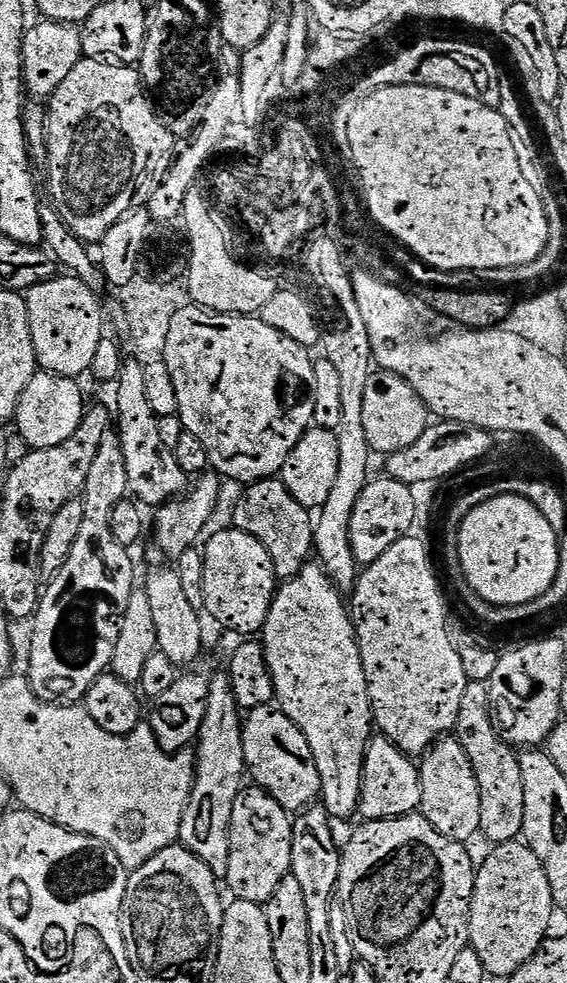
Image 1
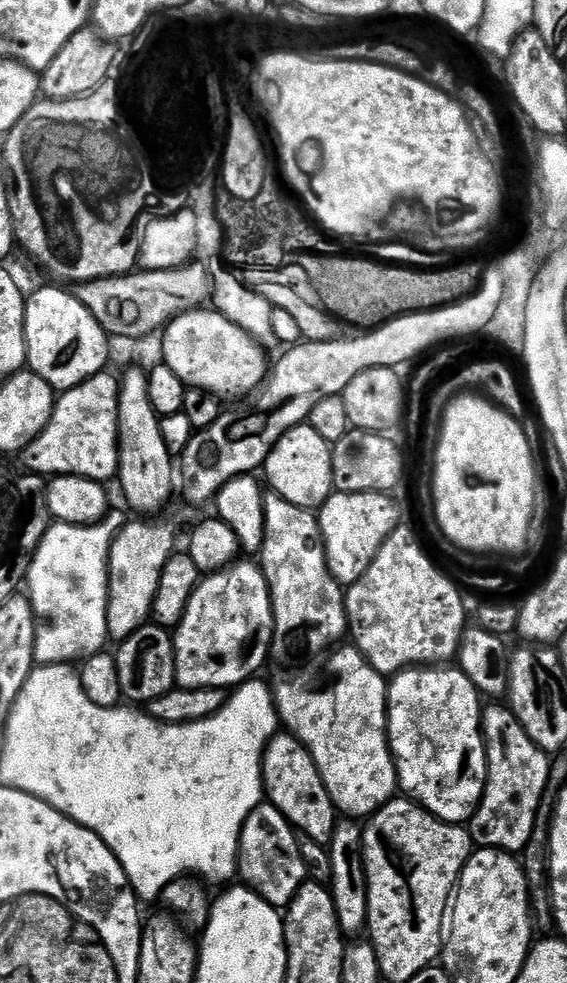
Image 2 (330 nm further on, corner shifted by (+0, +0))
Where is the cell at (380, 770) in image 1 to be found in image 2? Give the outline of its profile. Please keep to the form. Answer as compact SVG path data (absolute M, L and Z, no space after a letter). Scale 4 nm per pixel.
M349 646L337 652L329 651L317 664L304 664L288 672L274 684L276 715L291 735L297 736L314 758L326 790L337 809L348 818L371 818L397 795L396 761L388 745L388 686L389 681L372 668L372 663L359 648Z

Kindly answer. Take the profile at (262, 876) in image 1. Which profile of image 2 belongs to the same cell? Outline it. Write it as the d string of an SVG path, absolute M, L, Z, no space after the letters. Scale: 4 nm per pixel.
M271 802L261 803L244 823L244 829L240 833L239 875L244 875L243 883L247 887L277 910L287 909L309 879L308 864L304 861L299 839L301 837L292 823Z

